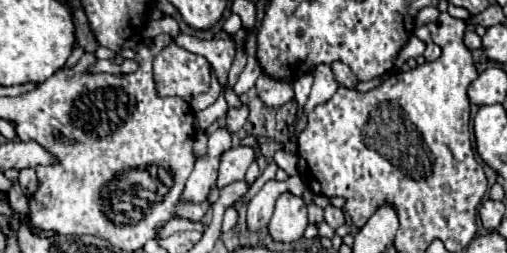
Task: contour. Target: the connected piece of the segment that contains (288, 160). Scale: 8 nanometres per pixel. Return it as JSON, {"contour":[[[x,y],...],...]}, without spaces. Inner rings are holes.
{"contour":[[[279,148],[279,150],[275,152],[273,160],[275,160],[275,162],[277,162],[277,166],[279,166],[279,168],[283,168],[287,174],[297,174],[297,170],[295,170],[295,156],[287,154],[283,148]]]}

